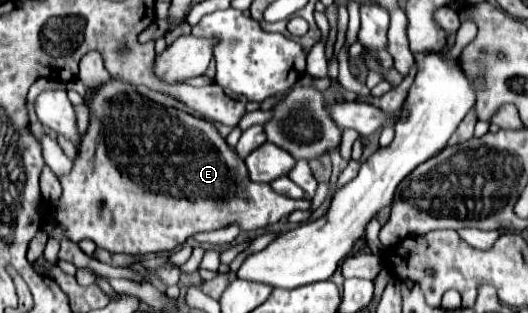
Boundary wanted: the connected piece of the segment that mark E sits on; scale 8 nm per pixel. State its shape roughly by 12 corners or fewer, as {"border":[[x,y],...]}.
{"border":[[111,80],[53,206],[67,238],[175,250],[311,210],[203,118]]}

